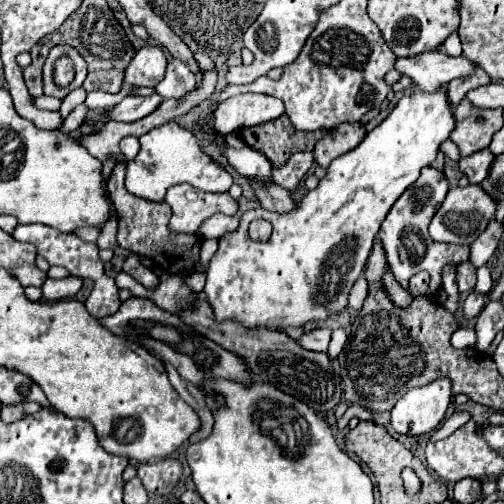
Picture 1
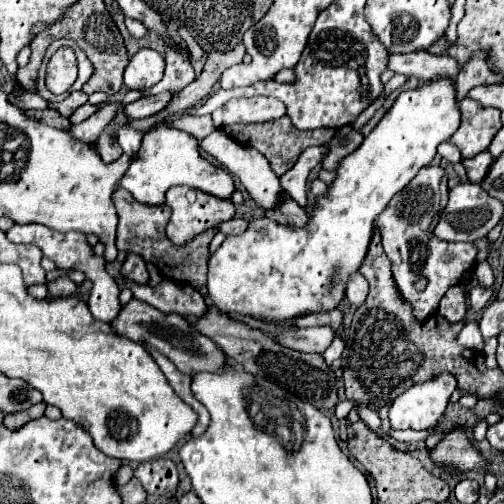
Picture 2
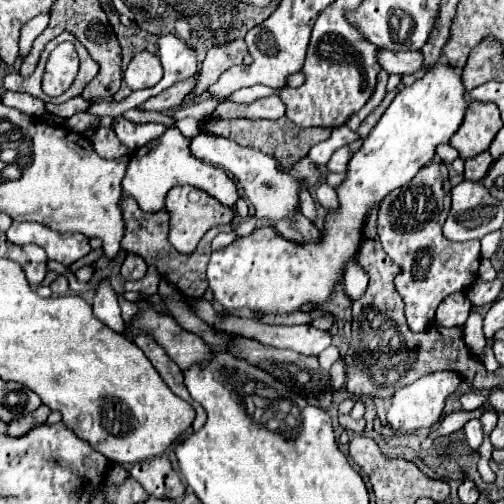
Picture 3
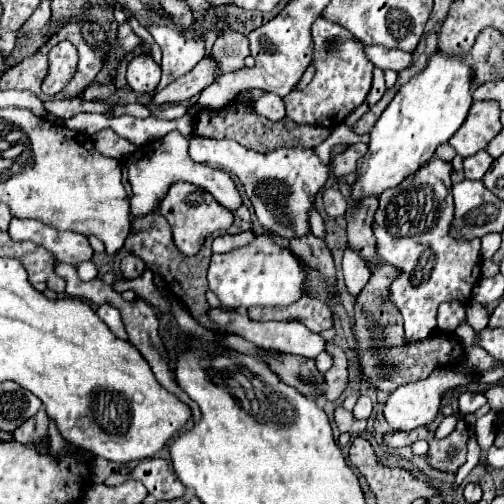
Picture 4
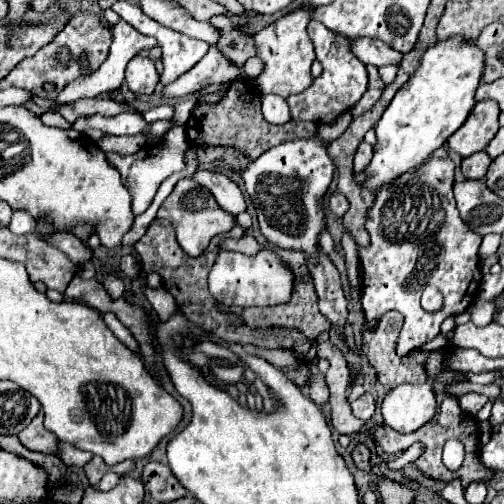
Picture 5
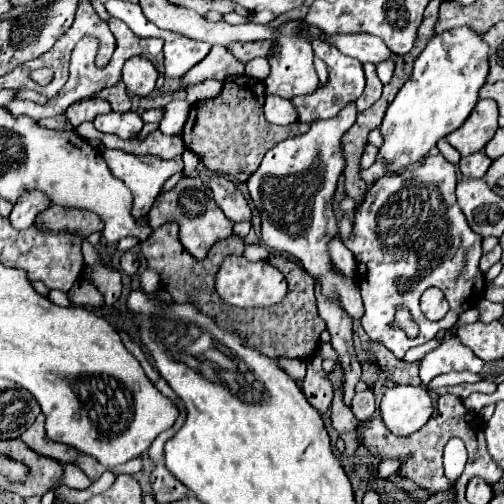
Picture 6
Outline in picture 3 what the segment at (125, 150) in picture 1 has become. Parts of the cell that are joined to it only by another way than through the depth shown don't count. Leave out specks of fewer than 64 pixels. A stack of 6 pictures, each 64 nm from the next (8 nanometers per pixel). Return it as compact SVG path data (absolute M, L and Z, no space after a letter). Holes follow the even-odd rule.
M120 118L116 122L114 130L116 130L116 136L120 138L120 142L130 152L134 152L140 146L144 146L148 140L152 140L154 136L160 136L166 130L166 126L162 126L162 124L134 124L126 118Z

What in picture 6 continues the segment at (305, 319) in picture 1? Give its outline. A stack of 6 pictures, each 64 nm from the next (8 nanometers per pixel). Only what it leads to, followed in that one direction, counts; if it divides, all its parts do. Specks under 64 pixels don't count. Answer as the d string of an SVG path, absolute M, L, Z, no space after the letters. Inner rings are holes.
M454 28L434 36L418 56L412 76L400 88L384 114L380 124L384 142L376 162L380 162L386 172L400 172L406 166L424 160L424 156L438 144L440 138L446 138L450 132L460 128L470 116L486 76L488 46L482 42L480 34L472 32L470 28ZM226 256L224 262L220 264L218 272L216 272L216 292L218 296L232 306L274 306L280 300L284 300L286 292L288 292L288 282L284 278L284 274L274 268L266 258L258 260L258 262L250 262L244 256Z

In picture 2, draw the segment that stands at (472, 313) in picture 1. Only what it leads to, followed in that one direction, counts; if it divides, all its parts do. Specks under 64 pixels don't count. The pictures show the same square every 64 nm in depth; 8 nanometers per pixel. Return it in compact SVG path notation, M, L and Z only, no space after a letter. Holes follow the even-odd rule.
M474 286L470 292L468 292L468 306L470 310L478 312L482 310L490 300L492 300L492 288L482 288L482 286Z

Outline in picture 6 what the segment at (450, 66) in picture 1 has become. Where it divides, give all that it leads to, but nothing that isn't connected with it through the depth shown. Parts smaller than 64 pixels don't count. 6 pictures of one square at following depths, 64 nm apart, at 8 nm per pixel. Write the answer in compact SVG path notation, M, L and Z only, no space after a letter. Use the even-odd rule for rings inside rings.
M322 34L322 38L326 42L332 42L334 46L338 46L340 52L360 60L362 64L366 64L366 62L380 64L380 62L394 56L388 50L388 46L380 38L376 38L372 34L352 34L352 36L328 36L328 34Z

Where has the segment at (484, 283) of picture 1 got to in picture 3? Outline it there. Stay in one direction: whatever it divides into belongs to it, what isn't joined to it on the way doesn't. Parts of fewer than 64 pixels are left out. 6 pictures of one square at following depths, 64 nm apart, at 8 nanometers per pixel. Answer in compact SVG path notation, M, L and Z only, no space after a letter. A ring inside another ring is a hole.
M482 260L482 262L480 262L480 268L478 268L478 278L480 278L482 282L492 282L492 280L496 278L496 270L492 268L490 260Z

